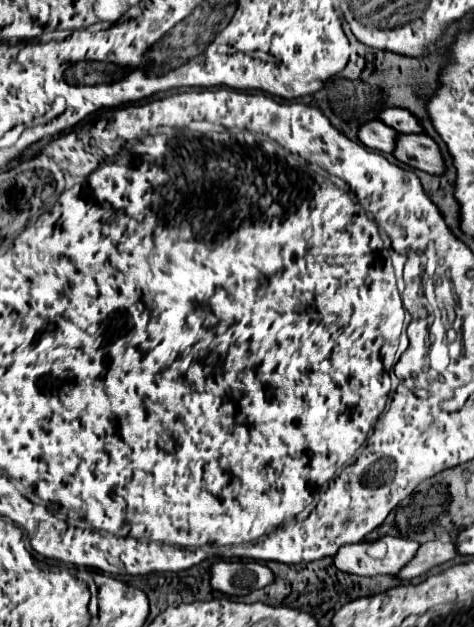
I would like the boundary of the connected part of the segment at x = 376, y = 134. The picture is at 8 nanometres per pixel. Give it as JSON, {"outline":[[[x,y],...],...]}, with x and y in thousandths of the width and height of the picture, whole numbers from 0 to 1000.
{"outline":[[[783,191],[778,198],[762,201],[762,226],[774,236],[800,239],[808,246],[829,246],[838,233],[838,211],[829,211],[825,201],[816,201],[804,191]]]}

